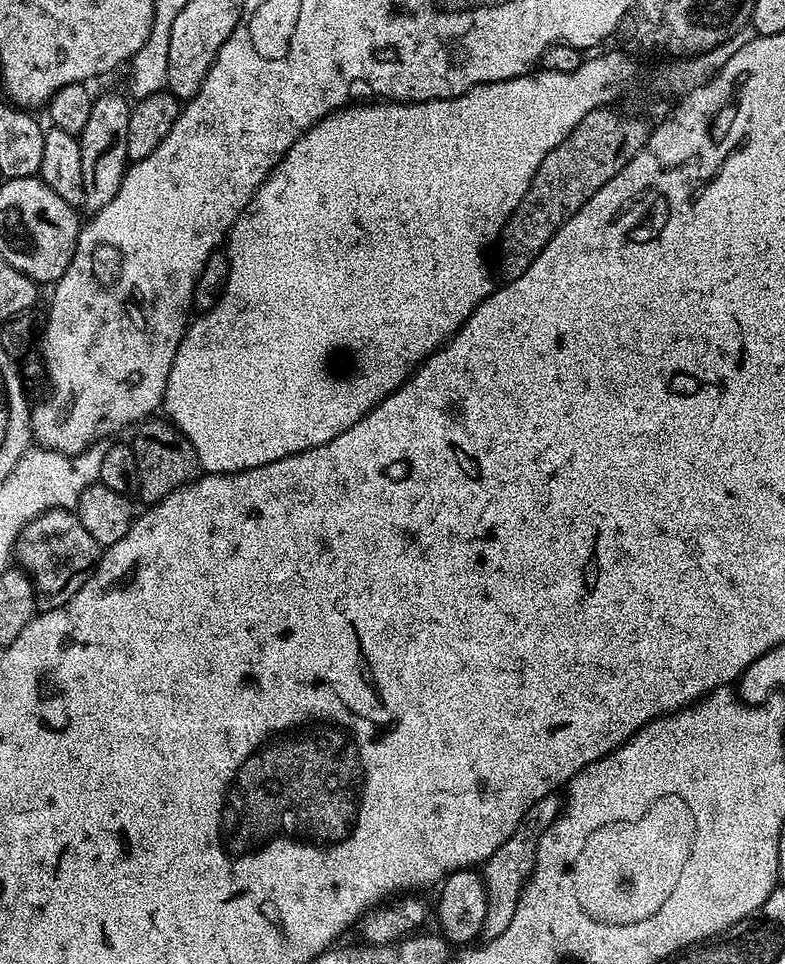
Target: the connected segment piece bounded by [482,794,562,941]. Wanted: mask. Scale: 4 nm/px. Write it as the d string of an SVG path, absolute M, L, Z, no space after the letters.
M556 794L535 800L526 810L526 814L520 825L514 830L514 834L510 834L510 838L506 842L502 842L502 846L498 846L498 850L494 850L492 857L484 861L482 875L488 899L488 905L485 908L486 920L482 931L485 941L498 938L498 934L502 934L502 930L506 930L506 926L510 926L510 918L514 918L514 910L520 901L520 893L523 892L528 877L532 874L532 867L536 864L536 844L544 830L552 825L553 820L560 815L561 807L561 797Z

